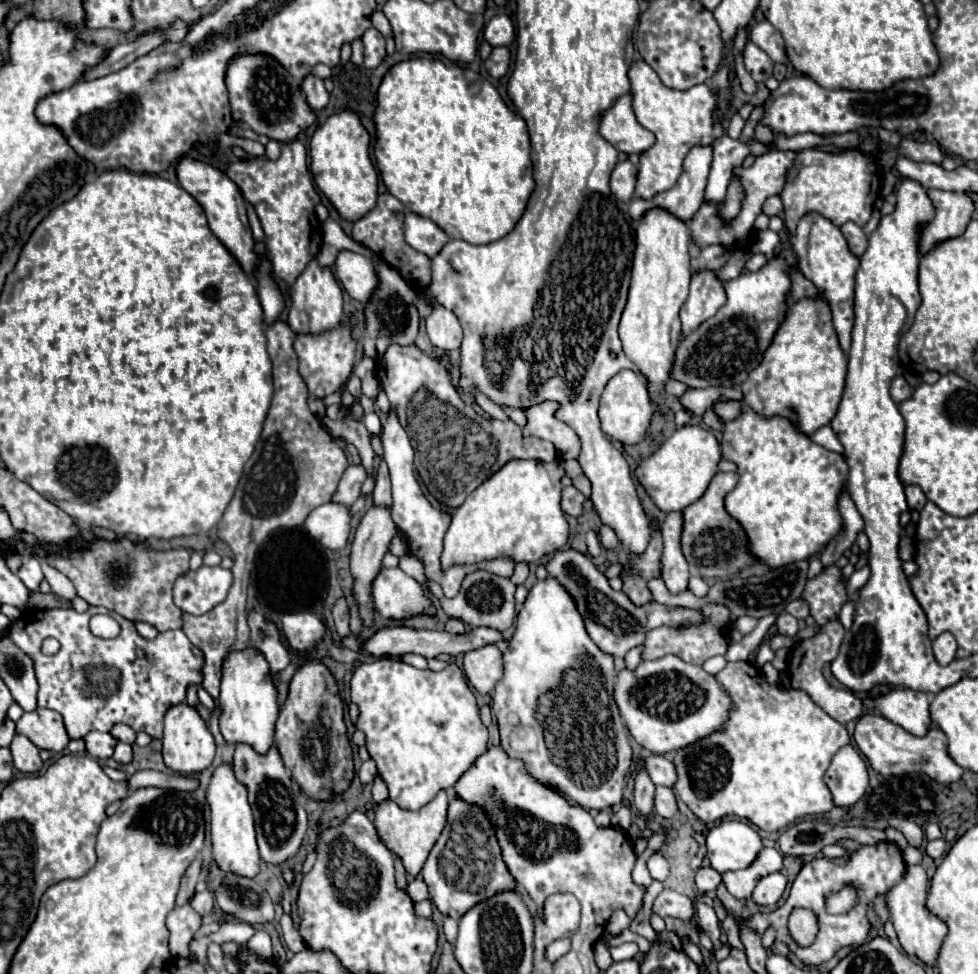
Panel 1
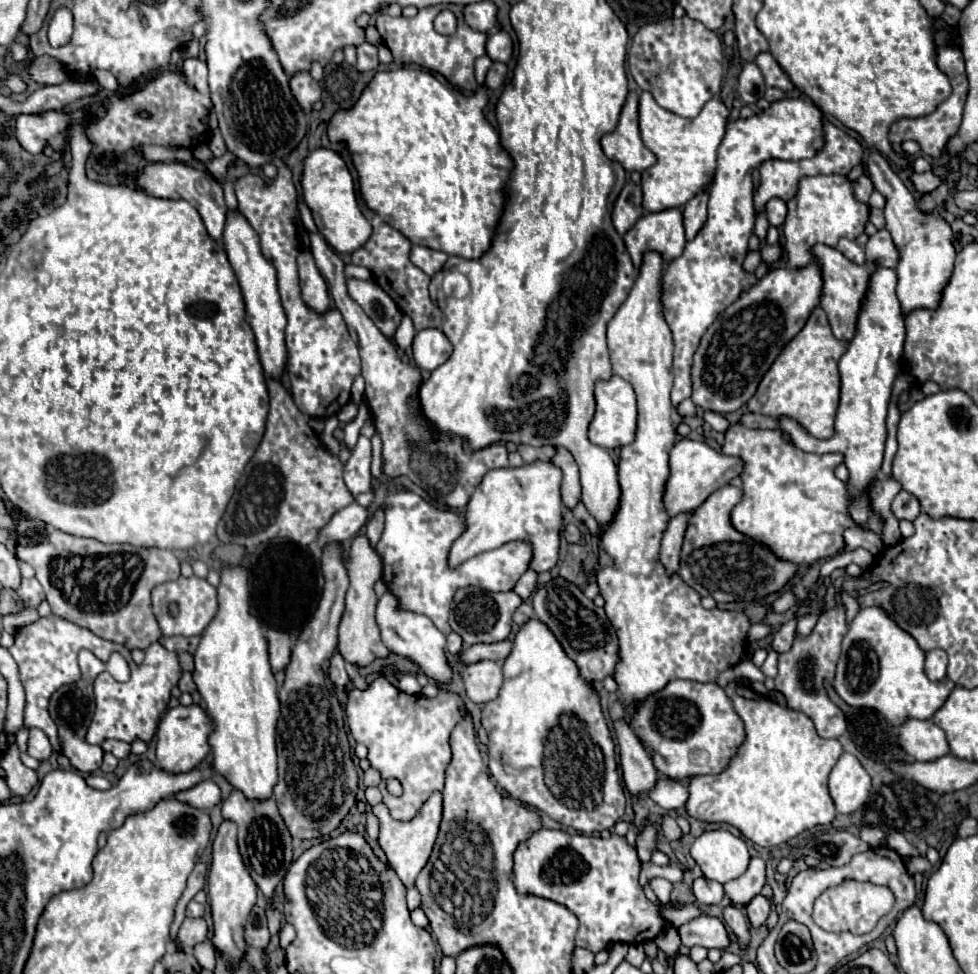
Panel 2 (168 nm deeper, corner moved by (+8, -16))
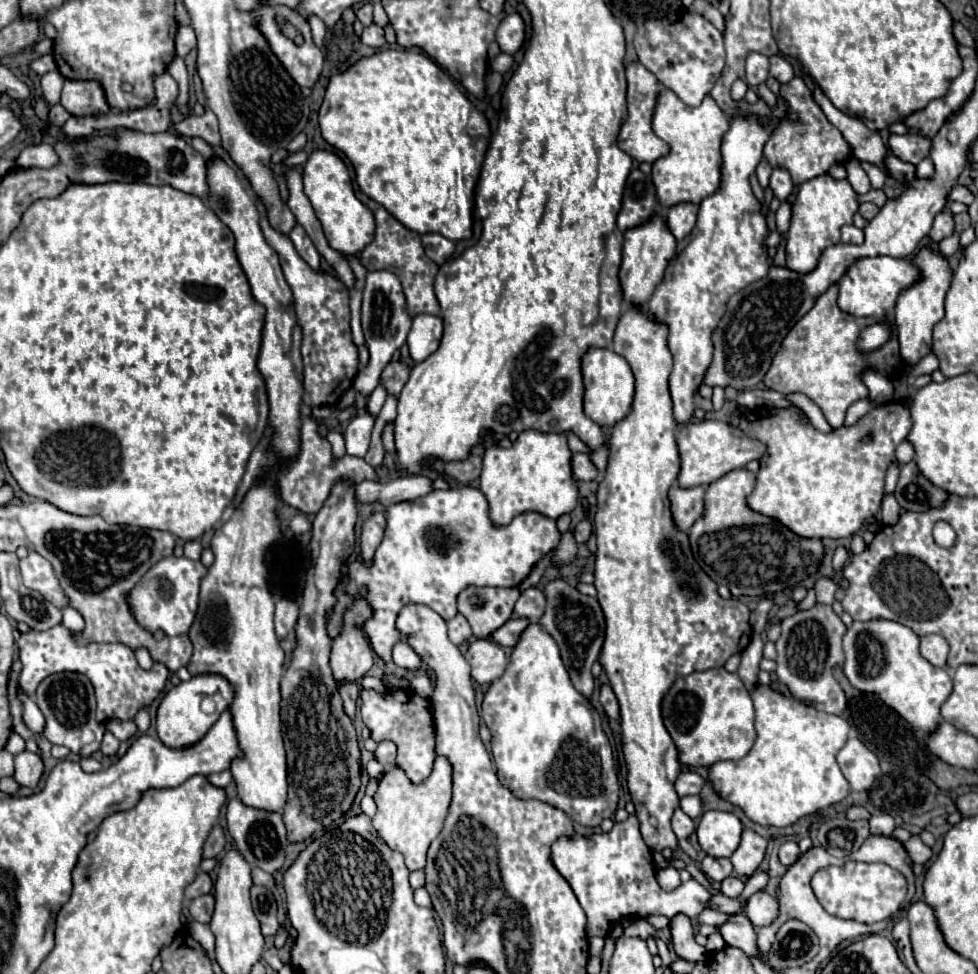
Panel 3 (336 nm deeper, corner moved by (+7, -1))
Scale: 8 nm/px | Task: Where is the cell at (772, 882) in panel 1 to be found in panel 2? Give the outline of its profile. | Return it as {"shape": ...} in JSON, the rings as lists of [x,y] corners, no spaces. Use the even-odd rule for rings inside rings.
{"shape":[[[758,894],[750,900],[750,904],[746,906],[746,914],[748,914],[748,920],[752,926],[760,928],[764,926],[768,914],[770,914],[770,906],[772,906],[772,900],[766,898],[764,894]]]}

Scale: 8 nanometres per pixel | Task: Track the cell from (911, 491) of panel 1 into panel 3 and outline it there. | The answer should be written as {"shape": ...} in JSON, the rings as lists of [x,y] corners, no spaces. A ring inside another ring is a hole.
{"shape":[[[909,461],[907,465],[901,467],[901,475],[899,475],[897,489],[895,489],[895,499],[905,511],[923,513],[933,507],[943,507],[947,497],[949,493],[945,489],[931,485],[931,481],[927,481],[919,473],[915,461]]]}

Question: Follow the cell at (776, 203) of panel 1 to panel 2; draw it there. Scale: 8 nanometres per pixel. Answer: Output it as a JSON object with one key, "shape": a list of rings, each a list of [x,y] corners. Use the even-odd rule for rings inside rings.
{"shape":[[[772,198],[766,204],[766,218],[768,218],[770,226],[780,228],[784,224],[784,218],[786,218],[786,204],[782,200],[778,200],[778,198]]]}

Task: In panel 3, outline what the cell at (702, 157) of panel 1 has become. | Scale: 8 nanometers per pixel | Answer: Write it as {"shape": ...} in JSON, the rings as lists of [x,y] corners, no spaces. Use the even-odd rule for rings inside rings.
{"shape":[[[655,215],[651,221],[625,231],[625,245],[623,245],[623,263],[619,271],[623,301],[631,307],[645,307],[645,303],[651,299],[651,293],[655,291],[655,285],[663,281],[663,271],[671,257],[675,255],[677,241],[669,233],[665,219]]]}

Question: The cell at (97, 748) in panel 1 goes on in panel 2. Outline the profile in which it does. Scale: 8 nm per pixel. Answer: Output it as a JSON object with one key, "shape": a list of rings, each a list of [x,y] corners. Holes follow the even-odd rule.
{"shape":[[[78,680],[74,684],[68,684],[68,686],[62,686],[56,690],[56,694],[52,696],[50,700],[50,716],[52,720],[56,722],[58,726],[58,734],[60,734],[60,740],[64,744],[62,748],[62,754],[70,758],[72,766],[84,774],[92,774],[100,768],[102,764],[102,748],[100,746],[90,746],[84,742],[84,732],[86,728],[90,726],[90,720],[92,720],[92,714],[94,714],[94,694],[92,694],[92,682],[86,682],[86,680]]]}

